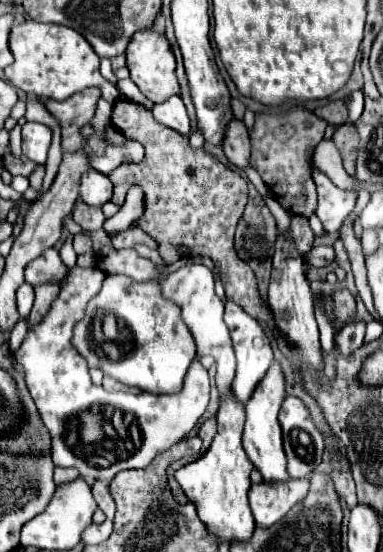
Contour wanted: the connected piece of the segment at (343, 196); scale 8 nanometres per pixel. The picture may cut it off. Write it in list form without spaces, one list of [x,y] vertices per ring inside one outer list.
[[[313,154],[309,156],[311,178],[315,182],[318,206],[315,214],[321,220],[326,233],[336,234],[341,228],[344,217],[355,207],[357,192],[353,190],[339,190],[315,164]]]

